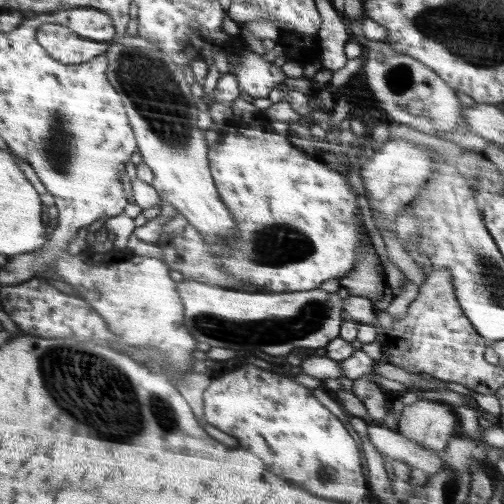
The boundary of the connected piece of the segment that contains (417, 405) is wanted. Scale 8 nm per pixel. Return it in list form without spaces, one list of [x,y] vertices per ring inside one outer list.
[[[420,399],[405,406],[398,422],[398,433],[432,451],[444,451],[458,420],[450,406]]]

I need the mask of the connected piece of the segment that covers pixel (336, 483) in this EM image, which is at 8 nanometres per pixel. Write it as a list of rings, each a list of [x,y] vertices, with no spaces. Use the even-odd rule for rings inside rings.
[[[241,364],[232,372],[220,374],[218,378],[214,374],[214,380],[203,392],[203,403],[208,424],[236,438],[242,448],[252,450],[258,458],[264,458],[264,466],[268,466],[272,474],[280,474],[282,478],[312,490],[312,494],[336,502],[360,502],[368,494],[362,456],[356,440],[344,428],[342,421],[312,396],[310,388],[294,381],[292,377],[286,378],[255,365]]]

